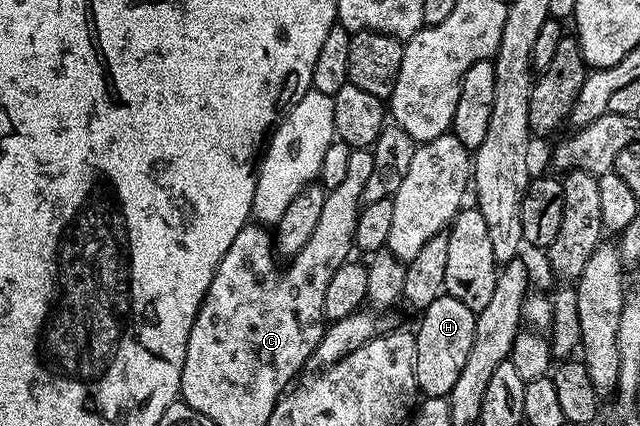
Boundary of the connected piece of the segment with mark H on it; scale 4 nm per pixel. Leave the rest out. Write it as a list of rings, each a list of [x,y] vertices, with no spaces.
[[[442,294],[432,305],[421,312],[422,319],[416,326],[416,357],[414,372],[419,392],[423,396],[440,398],[449,396],[452,385],[460,377],[460,369],[464,369],[464,361],[468,361],[468,353],[472,349],[472,333],[476,312],[468,309],[468,305],[460,305],[460,301],[451,295]]]

